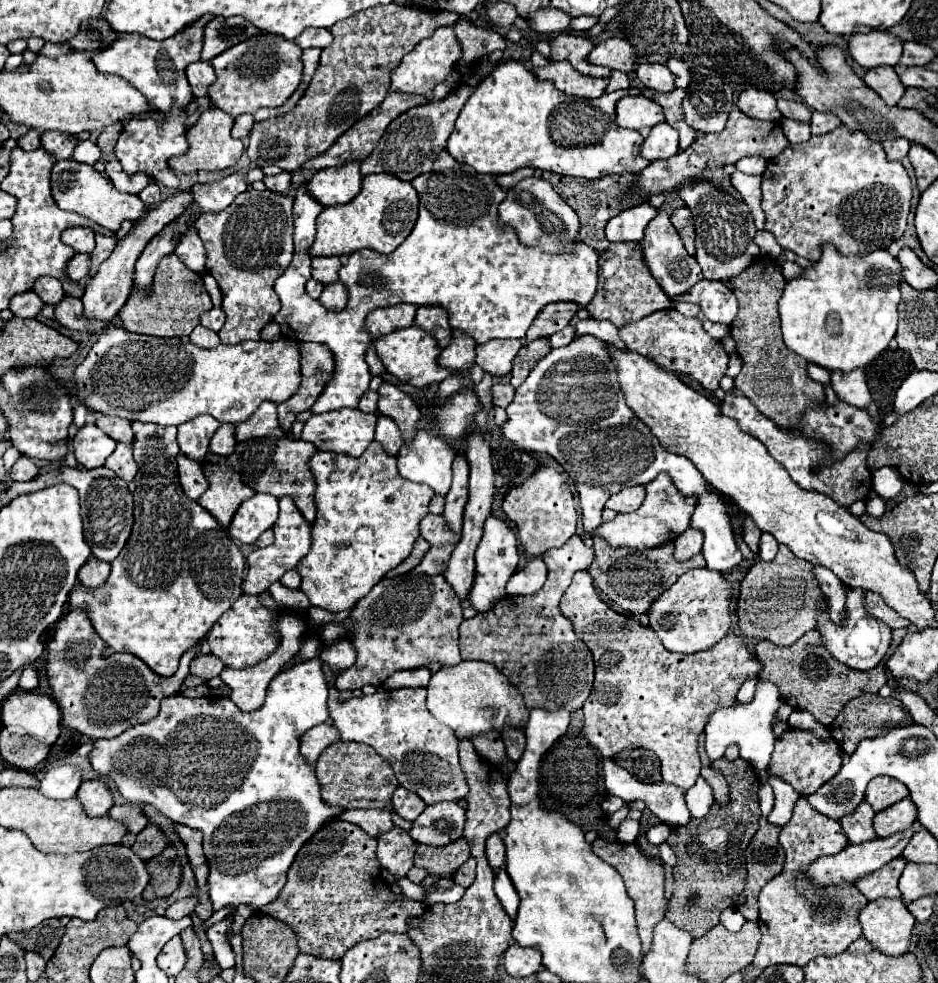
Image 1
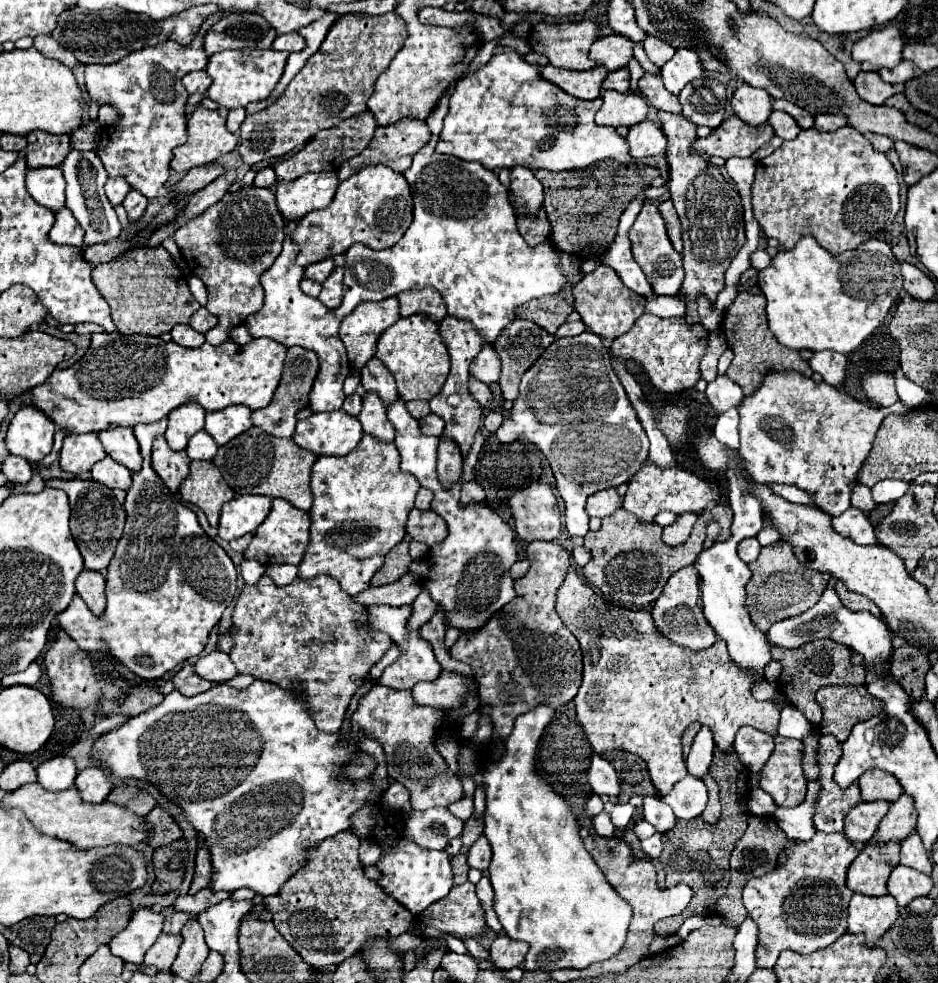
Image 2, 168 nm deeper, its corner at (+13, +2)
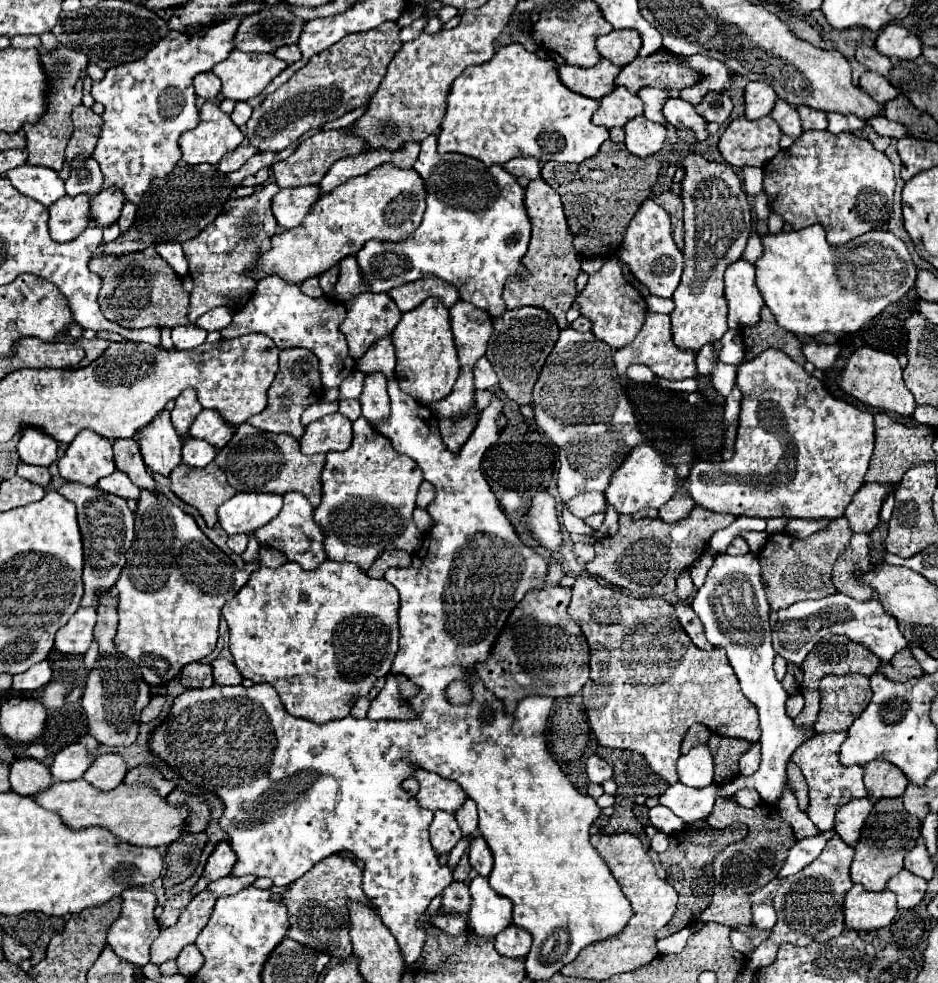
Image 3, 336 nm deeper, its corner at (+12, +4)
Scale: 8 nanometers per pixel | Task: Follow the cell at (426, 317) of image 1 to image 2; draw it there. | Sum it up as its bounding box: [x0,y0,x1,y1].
[396,286,446,322]

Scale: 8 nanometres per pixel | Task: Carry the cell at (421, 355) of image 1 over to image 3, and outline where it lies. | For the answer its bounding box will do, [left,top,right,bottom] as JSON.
[391,298,459,404]

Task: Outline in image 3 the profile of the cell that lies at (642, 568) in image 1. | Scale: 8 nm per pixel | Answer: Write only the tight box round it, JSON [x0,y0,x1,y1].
[585,506,733,598]

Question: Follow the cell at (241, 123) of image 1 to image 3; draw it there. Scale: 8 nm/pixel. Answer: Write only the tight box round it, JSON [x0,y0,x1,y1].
[231,102,253,128]

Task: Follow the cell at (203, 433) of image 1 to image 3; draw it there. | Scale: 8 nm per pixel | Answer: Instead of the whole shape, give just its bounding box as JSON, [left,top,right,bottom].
[171,388,203,438]

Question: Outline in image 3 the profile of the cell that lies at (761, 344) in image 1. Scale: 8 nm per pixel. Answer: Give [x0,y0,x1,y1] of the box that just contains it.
[739,306,805,366]

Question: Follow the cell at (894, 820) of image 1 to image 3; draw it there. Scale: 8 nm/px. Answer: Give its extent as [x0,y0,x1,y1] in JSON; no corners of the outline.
[835,798,875,846]

